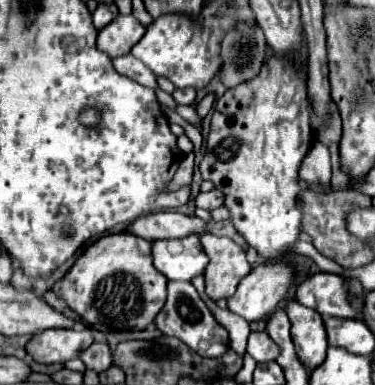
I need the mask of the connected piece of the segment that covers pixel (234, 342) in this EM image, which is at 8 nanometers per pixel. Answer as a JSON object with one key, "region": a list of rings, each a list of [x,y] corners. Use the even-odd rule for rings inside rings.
{"region":[[[213,308],[211,310],[215,320],[229,332],[231,336],[231,348],[239,354],[245,356],[245,344],[247,344],[247,336],[251,332],[249,322],[245,322],[241,316],[229,312],[229,310],[221,310],[221,308]]]}

